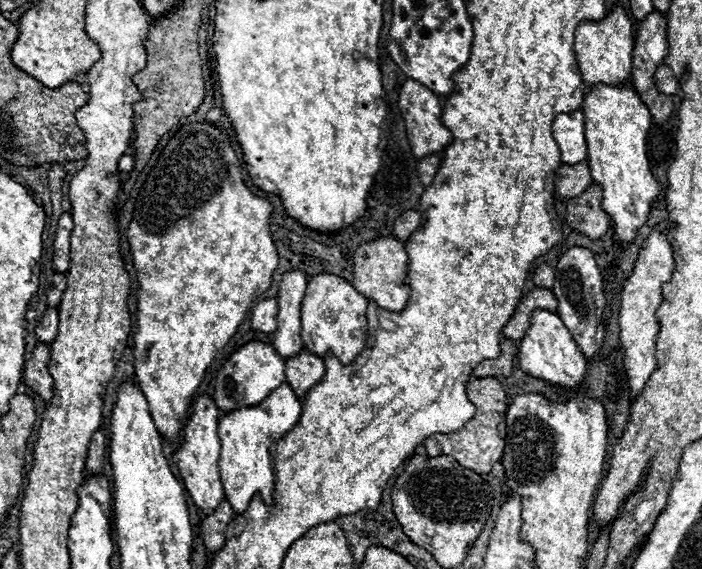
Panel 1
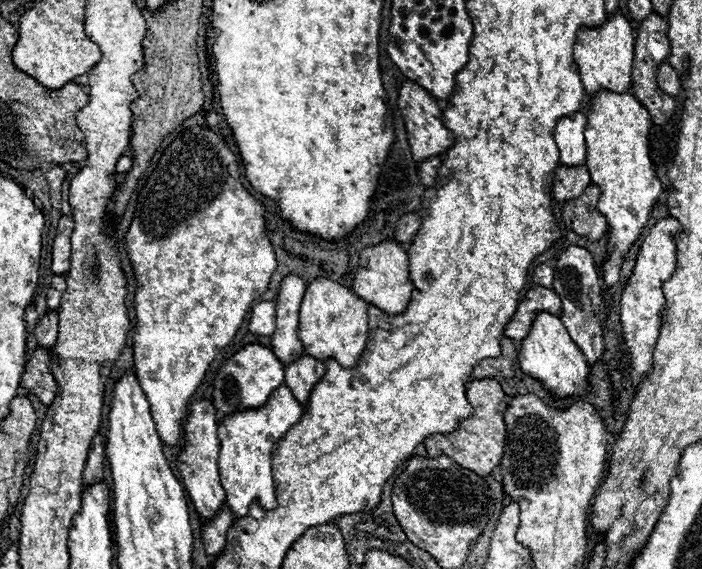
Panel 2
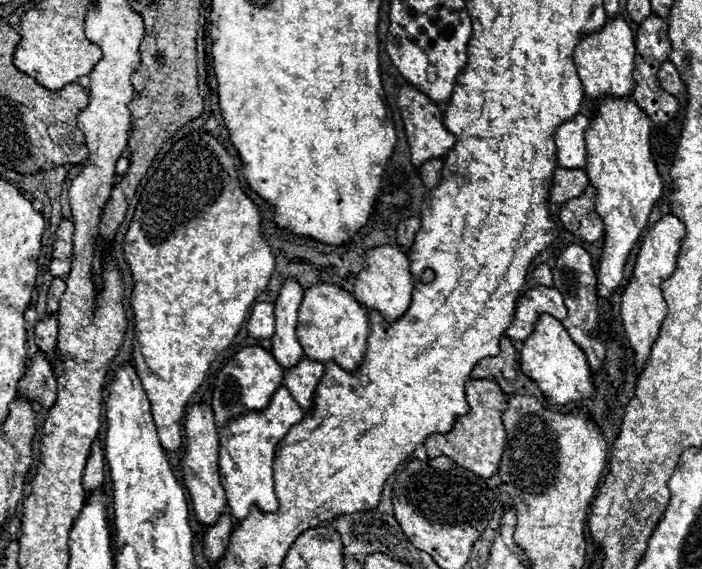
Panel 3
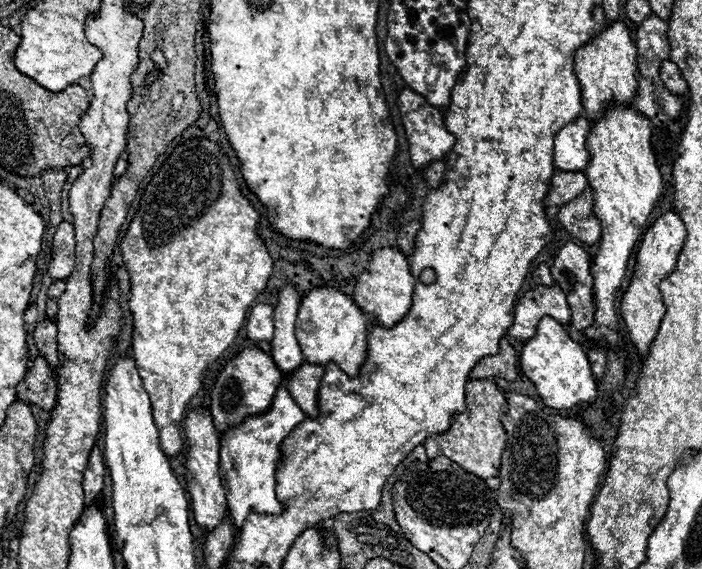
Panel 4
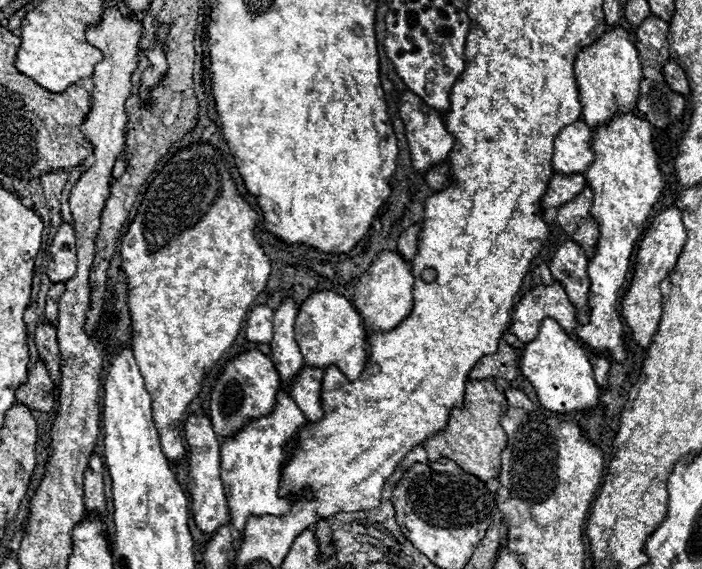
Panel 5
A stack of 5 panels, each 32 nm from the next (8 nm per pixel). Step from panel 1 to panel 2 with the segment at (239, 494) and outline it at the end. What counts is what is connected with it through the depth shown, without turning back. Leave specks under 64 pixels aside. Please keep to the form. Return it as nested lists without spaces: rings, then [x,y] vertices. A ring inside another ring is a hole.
[[[282,384],[270,394],[264,406],[230,414],[218,426],[218,438],[222,444],[218,458],[220,480],[226,492],[226,502],[238,518],[248,514],[248,506],[254,500],[258,500],[268,510],[276,508],[272,464],[270,464],[272,444],[278,442],[294,424],[298,424],[302,414],[304,414],[302,404],[294,398],[292,390],[286,384]]]

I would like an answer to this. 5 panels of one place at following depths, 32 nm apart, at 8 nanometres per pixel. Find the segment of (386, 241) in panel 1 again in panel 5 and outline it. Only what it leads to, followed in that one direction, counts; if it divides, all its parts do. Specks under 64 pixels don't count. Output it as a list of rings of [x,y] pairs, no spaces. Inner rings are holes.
[[[382,250],[378,258],[368,266],[368,272],[360,276],[354,290],[354,306],[362,314],[366,330],[374,332],[396,328],[412,310],[412,288],[414,276],[410,272],[408,262],[398,252]]]

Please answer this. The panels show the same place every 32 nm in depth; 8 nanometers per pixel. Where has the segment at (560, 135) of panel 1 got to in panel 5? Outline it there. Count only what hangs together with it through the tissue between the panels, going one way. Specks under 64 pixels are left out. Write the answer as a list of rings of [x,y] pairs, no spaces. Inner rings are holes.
[[[582,118],[570,126],[564,126],[554,140],[554,170],[562,174],[584,174],[594,160],[590,150],[590,134],[592,132]]]

